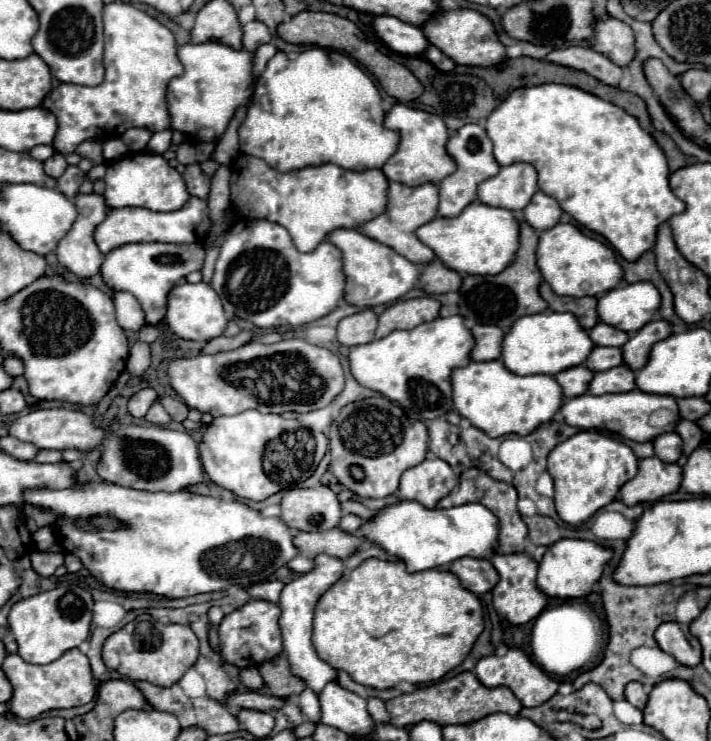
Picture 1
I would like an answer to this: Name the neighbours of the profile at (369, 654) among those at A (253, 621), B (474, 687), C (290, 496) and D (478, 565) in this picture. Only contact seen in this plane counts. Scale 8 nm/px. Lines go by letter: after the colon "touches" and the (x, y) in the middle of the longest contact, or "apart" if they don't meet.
A: apart
B: touches (428, 683)
C: apart
D: touches (461, 584)

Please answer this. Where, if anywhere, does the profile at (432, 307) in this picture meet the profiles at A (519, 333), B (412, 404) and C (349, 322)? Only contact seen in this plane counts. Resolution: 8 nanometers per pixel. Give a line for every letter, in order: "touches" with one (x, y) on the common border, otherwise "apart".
A: apart
B: touches (408, 329)
C: touches (377, 326)

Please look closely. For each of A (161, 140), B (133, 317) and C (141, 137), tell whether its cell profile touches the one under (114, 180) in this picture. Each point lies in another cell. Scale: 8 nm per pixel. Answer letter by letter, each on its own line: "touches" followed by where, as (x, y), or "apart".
A: touches (153, 152)
B: apart
C: touches (137, 151)

